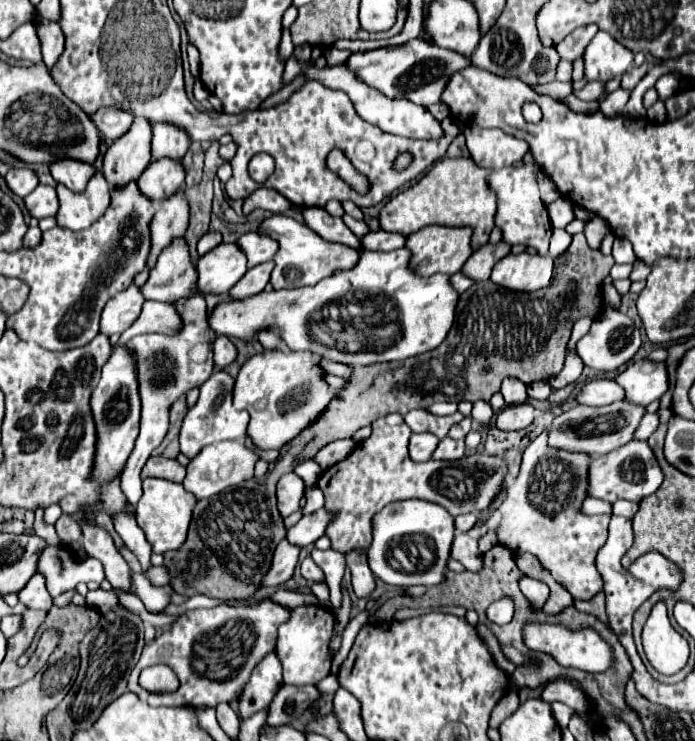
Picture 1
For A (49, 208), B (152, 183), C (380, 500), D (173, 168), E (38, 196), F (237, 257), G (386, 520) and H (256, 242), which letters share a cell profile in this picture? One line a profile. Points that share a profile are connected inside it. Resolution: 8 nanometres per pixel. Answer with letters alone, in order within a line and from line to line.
A E
B D
C
F
G
H

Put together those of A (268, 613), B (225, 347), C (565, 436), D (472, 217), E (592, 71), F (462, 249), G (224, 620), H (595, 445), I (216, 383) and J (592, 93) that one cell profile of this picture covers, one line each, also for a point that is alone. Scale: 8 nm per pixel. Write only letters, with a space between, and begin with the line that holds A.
A G
B
C H
D
E
F
I
J

